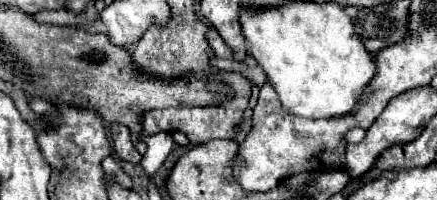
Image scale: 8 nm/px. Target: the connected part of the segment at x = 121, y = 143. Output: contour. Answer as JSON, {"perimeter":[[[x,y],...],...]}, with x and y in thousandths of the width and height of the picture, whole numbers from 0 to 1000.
{"perimeter":[[[254,620],[254,690],[259,690],[259,740],[268,760],[268,780],[286,810],[300,820],[318,820],[323,810],[323,770],[309,740],[304,700],[300,700],[300,650],[291,630],[277,620]]]}

